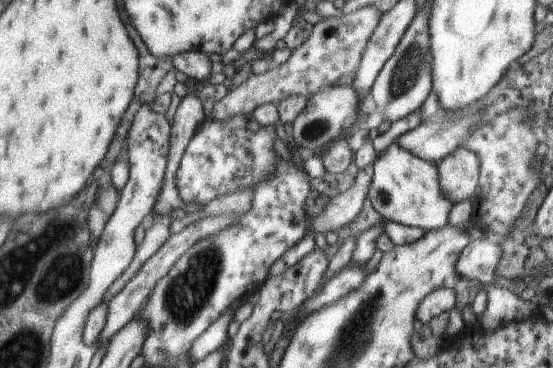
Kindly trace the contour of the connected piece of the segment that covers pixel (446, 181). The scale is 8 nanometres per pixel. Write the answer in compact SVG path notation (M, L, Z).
M463 144L438 162L440 185L454 202L470 199L477 190L480 158Z

